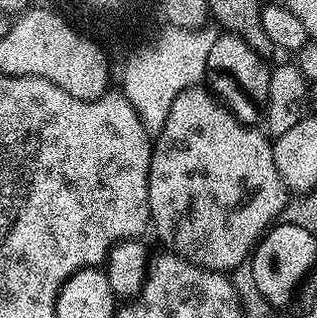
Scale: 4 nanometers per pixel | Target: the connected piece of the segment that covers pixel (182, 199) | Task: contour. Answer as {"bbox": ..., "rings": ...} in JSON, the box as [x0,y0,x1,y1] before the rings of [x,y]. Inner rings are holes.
{"bbox":[149,85,289,272],"rings":[[[206,85],[190,86],[173,100],[169,108],[169,116],[165,120],[165,128],[161,128],[154,135],[153,149],[151,151],[151,163],[149,164],[149,208],[151,209],[150,225],[155,226],[155,234],[164,242],[168,251],[180,254],[182,258],[188,258],[193,264],[197,264],[206,270],[220,272],[233,272],[239,266],[244,265],[250,259],[251,252],[259,239],[267,233],[269,227],[282,215],[289,201],[289,191],[281,180],[281,172],[277,172],[277,164],[273,160],[273,142],[262,129],[247,126],[233,112],[227,109],[214,93]]]}

